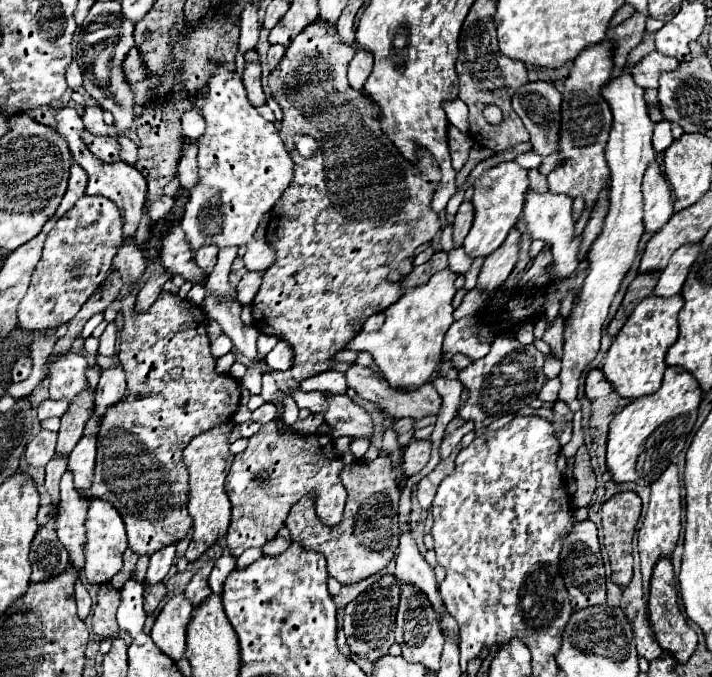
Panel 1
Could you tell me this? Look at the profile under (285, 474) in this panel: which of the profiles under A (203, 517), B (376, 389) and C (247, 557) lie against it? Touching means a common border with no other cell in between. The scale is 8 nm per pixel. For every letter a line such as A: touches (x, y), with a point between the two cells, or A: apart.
A: touches (228, 495)
B: apart
C: touches (248, 548)

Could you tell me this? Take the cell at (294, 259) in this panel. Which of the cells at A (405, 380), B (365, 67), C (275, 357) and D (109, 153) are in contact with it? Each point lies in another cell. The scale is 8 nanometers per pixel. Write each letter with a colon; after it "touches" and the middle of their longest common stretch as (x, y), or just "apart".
A: touches (395, 302)
B: touches (347, 72)
C: touches (292, 350)
D: apart

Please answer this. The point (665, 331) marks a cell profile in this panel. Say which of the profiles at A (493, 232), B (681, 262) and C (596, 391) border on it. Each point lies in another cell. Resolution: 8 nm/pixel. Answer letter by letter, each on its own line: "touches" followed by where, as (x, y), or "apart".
A: apart
B: touches (666, 297)
C: touches (607, 379)

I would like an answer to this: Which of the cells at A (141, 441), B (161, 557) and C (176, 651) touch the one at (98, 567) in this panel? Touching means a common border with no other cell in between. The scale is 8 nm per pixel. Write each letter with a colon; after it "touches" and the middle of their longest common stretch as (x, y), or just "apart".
A: touches (119, 515)
B: apart
C: apart

